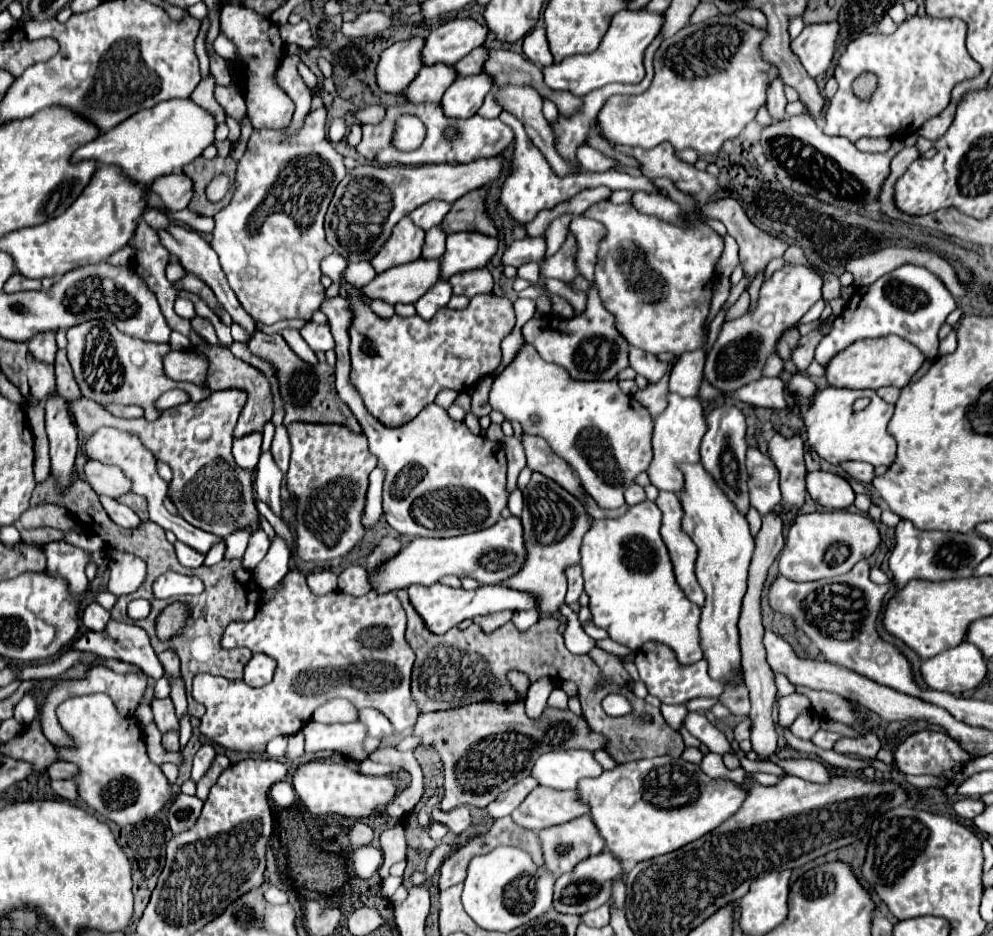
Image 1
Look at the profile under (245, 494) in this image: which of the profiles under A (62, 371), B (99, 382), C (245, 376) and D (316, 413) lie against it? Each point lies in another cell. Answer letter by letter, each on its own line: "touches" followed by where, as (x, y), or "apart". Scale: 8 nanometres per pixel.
A: touches (73, 398)
B: touches (91, 399)
C: touches (243, 406)
D: apart

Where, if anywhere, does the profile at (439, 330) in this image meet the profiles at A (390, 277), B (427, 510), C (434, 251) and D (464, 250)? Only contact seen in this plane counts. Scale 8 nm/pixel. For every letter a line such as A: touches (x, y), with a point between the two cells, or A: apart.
A: touches (363, 296)
B: touches (356, 387)
C: apart
D: apart

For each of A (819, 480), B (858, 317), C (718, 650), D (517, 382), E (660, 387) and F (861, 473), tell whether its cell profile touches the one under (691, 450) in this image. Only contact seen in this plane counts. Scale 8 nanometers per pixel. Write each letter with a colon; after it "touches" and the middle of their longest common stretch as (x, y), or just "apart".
A: apart
B: apart
C: touches (682, 473)
D: touches (650, 443)
E: touches (664, 407)
F: apart

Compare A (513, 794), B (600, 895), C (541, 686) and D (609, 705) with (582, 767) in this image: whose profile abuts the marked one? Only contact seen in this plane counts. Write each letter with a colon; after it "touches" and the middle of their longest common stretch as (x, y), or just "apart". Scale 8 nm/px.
A: touches (535, 779)
B: apart
C: apart
D: apart

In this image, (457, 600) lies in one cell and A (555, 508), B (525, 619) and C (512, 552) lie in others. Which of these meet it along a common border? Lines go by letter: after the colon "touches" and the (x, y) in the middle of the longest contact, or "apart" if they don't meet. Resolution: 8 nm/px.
A: touches (525, 591)
B: touches (526, 610)
C: touches (423, 584)

